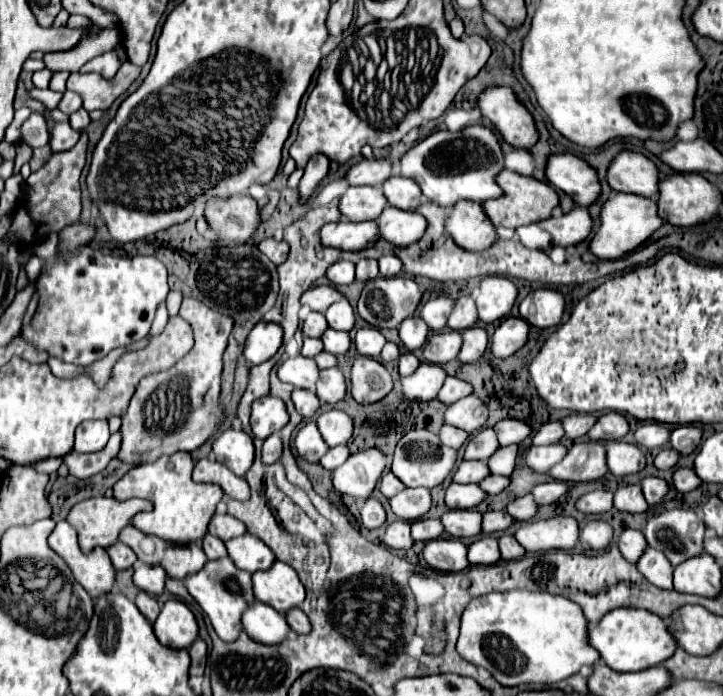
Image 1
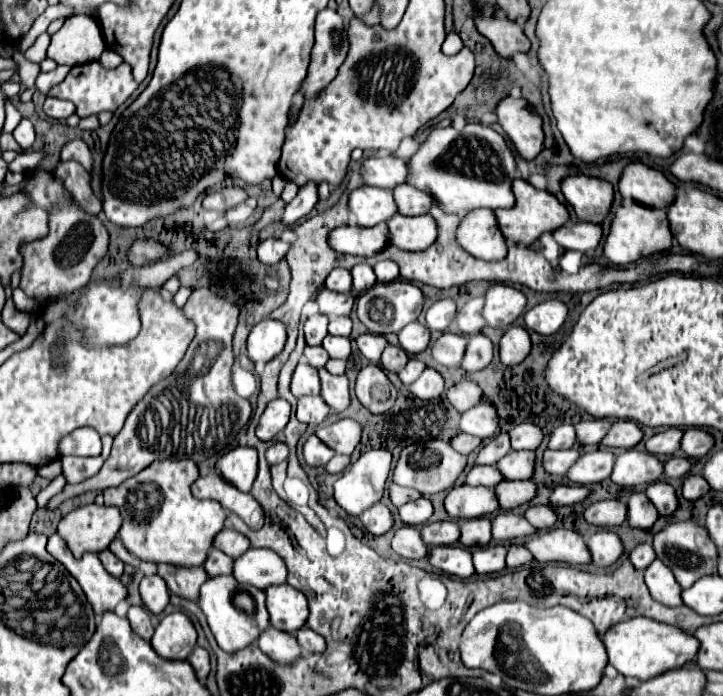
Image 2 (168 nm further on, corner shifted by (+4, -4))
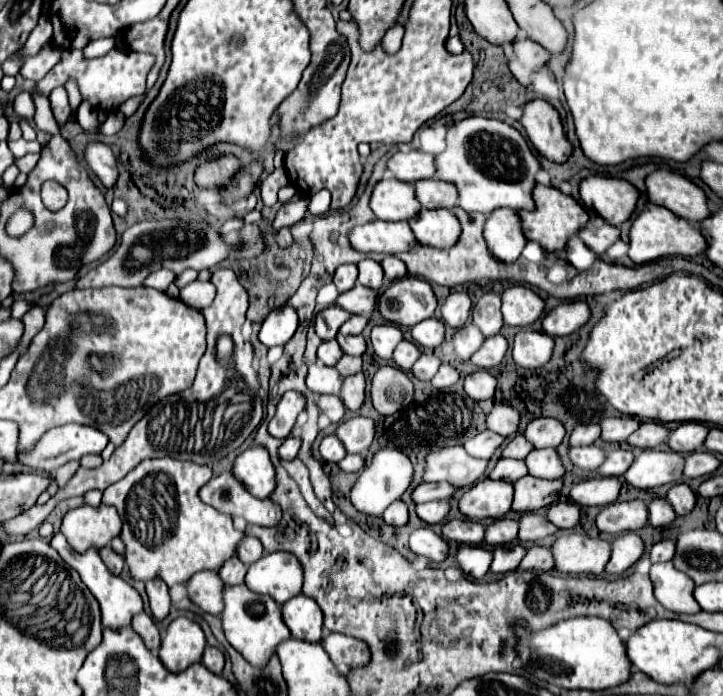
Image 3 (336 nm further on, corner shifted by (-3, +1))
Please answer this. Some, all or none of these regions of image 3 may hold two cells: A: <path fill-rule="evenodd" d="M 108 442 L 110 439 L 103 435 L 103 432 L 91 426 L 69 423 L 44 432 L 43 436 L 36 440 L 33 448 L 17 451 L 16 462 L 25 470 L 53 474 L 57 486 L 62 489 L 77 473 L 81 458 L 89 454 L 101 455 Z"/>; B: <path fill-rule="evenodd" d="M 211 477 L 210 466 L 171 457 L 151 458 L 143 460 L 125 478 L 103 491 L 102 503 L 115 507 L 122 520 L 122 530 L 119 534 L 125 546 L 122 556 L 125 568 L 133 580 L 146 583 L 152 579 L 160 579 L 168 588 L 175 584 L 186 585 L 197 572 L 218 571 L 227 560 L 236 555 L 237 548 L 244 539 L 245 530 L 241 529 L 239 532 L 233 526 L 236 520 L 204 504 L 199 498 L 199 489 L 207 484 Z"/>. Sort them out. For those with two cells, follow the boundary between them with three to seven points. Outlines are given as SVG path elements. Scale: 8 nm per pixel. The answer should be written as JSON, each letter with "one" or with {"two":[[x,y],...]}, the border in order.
{"A":{"two":[[79,461],[70,460],[52,473]]},"B":"one"}

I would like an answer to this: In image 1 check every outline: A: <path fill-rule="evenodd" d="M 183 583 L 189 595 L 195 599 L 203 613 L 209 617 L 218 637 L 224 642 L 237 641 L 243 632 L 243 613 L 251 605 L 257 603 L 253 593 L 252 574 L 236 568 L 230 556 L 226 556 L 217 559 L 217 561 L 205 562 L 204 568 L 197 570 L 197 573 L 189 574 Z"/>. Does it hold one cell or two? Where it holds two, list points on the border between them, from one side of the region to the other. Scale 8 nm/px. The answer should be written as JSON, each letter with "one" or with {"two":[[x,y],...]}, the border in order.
{"A":"one"}

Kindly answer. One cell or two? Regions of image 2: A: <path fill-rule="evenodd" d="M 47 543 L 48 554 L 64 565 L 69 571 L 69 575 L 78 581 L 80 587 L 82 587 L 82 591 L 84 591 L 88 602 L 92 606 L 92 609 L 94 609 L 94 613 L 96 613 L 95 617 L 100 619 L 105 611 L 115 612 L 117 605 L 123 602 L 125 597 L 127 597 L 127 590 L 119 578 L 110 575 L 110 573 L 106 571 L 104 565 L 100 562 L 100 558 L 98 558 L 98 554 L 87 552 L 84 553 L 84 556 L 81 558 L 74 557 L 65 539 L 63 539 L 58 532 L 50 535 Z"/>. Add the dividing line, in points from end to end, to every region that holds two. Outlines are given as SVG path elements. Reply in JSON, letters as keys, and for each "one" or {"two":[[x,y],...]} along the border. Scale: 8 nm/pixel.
{"A":"one"}

